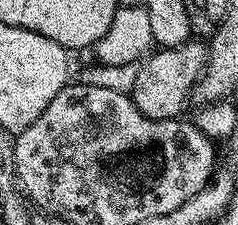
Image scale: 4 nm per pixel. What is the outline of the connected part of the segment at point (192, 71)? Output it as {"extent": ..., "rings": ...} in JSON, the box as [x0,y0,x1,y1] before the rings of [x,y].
{"extent":[131,38,208,119],"rings":[[[191,38],[179,47],[161,48],[154,51],[137,69],[137,77],[131,89],[135,106],[147,118],[178,119],[182,115],[180,112],[184,110],[185,103],[190,103],[191,93],[205,71],[208,57],[206,45],[202,41],[200,44],[197,38]]]}

